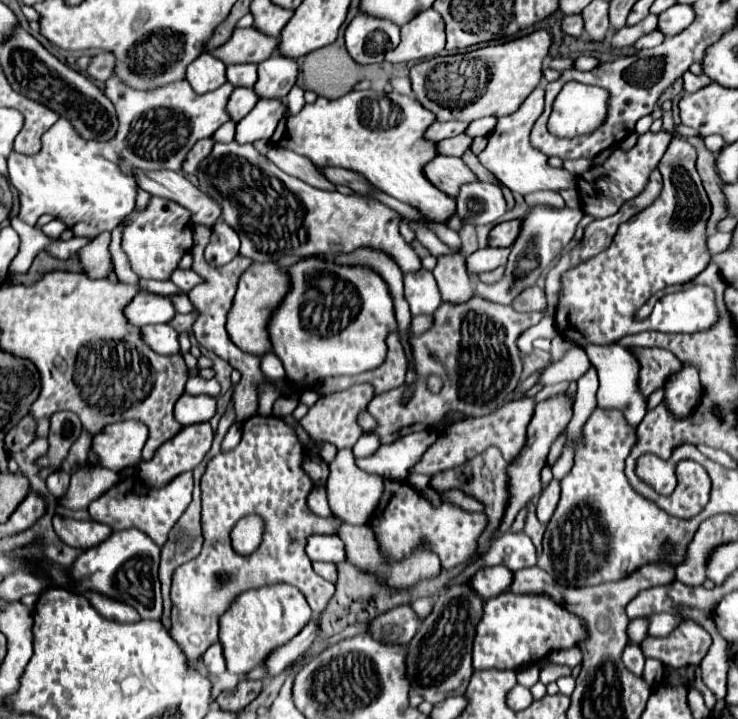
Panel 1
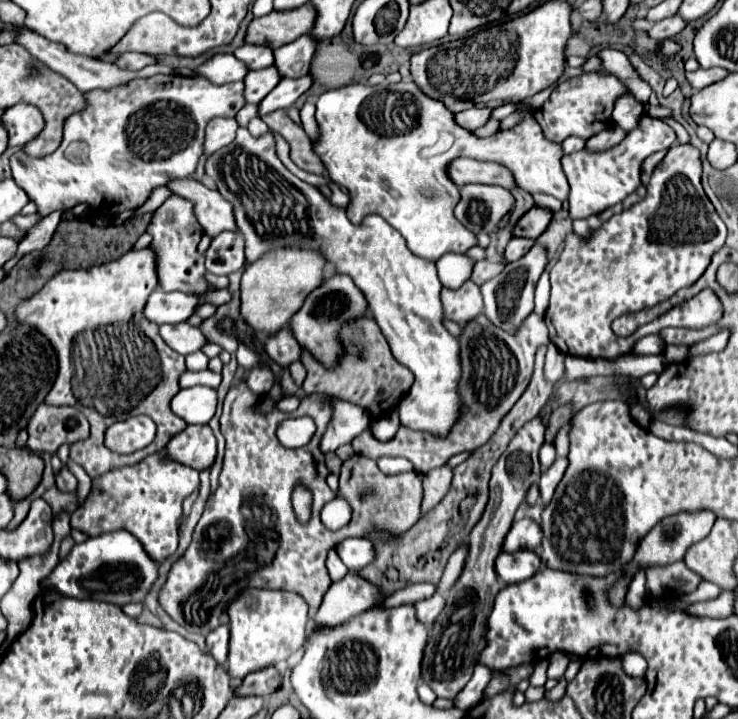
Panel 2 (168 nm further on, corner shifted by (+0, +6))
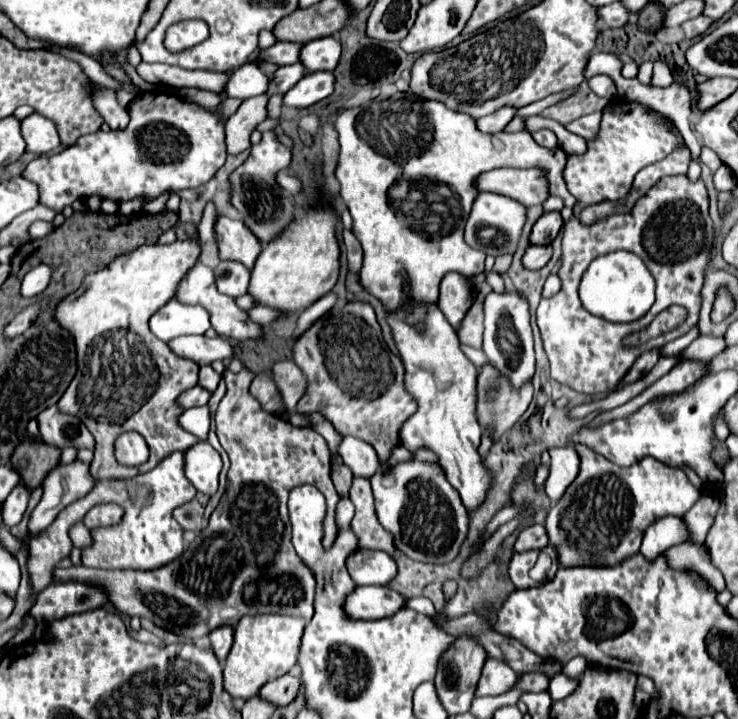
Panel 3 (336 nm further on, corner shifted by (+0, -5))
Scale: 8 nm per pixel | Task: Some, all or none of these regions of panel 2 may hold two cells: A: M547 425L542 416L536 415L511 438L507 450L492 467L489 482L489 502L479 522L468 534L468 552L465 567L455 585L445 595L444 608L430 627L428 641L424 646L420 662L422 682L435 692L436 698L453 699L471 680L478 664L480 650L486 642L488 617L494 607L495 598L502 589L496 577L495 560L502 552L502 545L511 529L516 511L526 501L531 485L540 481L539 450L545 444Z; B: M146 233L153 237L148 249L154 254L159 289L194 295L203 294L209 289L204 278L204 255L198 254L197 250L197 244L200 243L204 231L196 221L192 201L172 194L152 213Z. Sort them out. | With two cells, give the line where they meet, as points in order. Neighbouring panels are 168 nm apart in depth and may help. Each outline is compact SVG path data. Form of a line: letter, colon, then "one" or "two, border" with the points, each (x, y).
A: one
B: one

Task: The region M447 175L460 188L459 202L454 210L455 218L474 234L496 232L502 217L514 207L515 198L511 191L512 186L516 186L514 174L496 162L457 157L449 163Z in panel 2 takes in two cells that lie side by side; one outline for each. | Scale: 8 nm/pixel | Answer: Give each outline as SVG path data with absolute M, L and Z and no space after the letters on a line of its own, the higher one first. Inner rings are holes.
M467 157L452 159L447 175L457 188L467 184L499 185L509 190L516 186L514 174L496 162L478 161Z
M463 185L455 218L474 234L496 232L502 217L514 207L514 201L512 191L499 185Z

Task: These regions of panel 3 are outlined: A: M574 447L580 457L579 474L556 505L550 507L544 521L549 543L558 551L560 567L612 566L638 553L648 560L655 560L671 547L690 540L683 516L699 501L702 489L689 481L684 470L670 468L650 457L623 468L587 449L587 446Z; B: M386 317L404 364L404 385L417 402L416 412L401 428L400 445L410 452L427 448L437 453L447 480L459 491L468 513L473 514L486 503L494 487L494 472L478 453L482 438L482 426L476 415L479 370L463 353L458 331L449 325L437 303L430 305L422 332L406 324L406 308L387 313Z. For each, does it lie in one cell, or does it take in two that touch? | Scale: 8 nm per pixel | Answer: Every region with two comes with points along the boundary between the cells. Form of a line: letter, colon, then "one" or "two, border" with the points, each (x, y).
A: two, border (682, 517), (670, 514), (655, 519), (643, 532), (639, 546), (640, 552)
B: one

